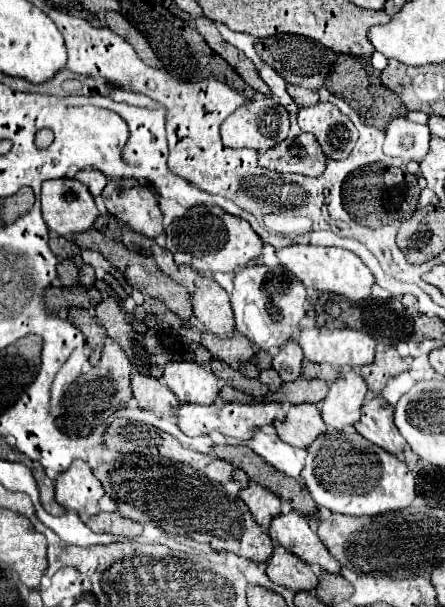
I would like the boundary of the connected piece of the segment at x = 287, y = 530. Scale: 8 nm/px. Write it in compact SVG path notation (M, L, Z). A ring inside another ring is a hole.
M296 510L278 514L270 522L268 536L272 540L278 540L284 548L288 548L288 552L296 554L304 562L318 564L324 572L332 572L332 574L340 572L338 560L334 560L328 554L326 546L320 542L320 538L316 536L316 532L310 530L308 518L304 518Z

